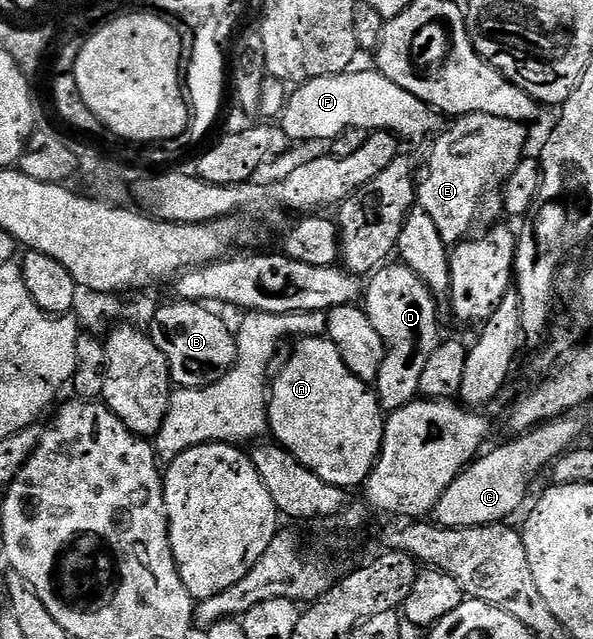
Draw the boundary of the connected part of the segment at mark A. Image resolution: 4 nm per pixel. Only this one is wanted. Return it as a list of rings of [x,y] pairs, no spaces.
[[[300,337],[296,342],[299,343],[288,356],[283,371],[276,378],[274,375],[269,386],[267,424],[270,437],[285,447],[302,466],[321,476],[321,480],[344,488],[362,487],[383,446],[385,411],[379,405],[379,396],[368,383],[345,368],[345,360],[341,360],[341,352],[337,352],[330,338]]]

